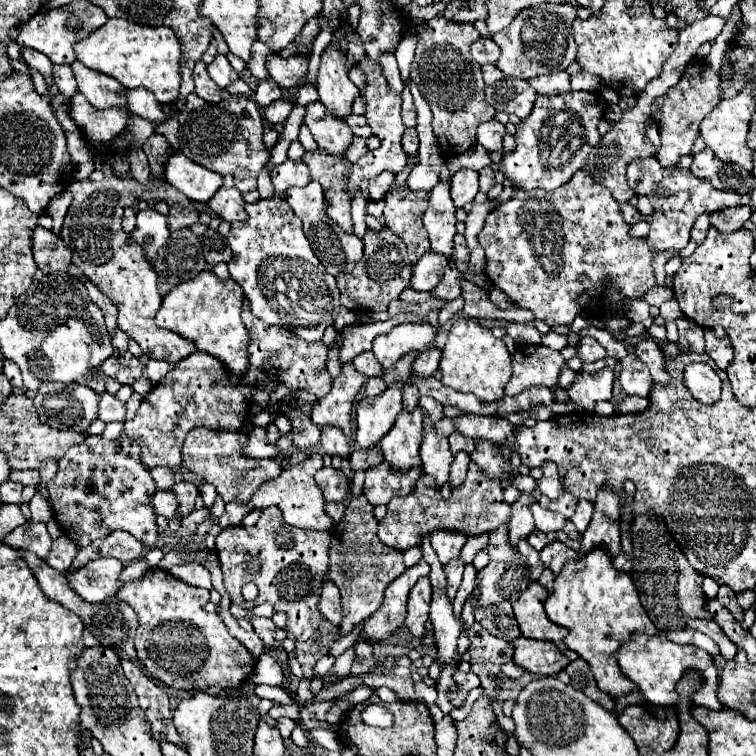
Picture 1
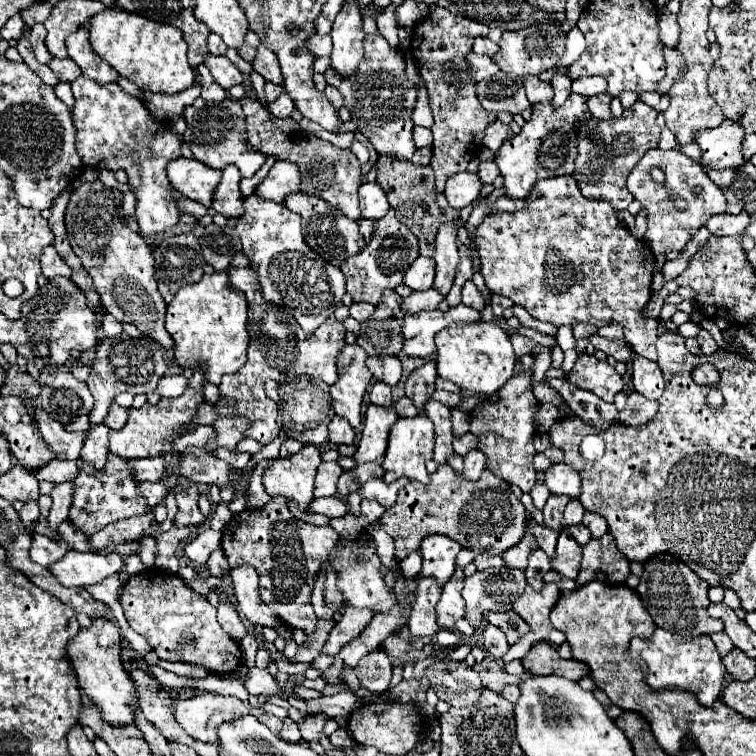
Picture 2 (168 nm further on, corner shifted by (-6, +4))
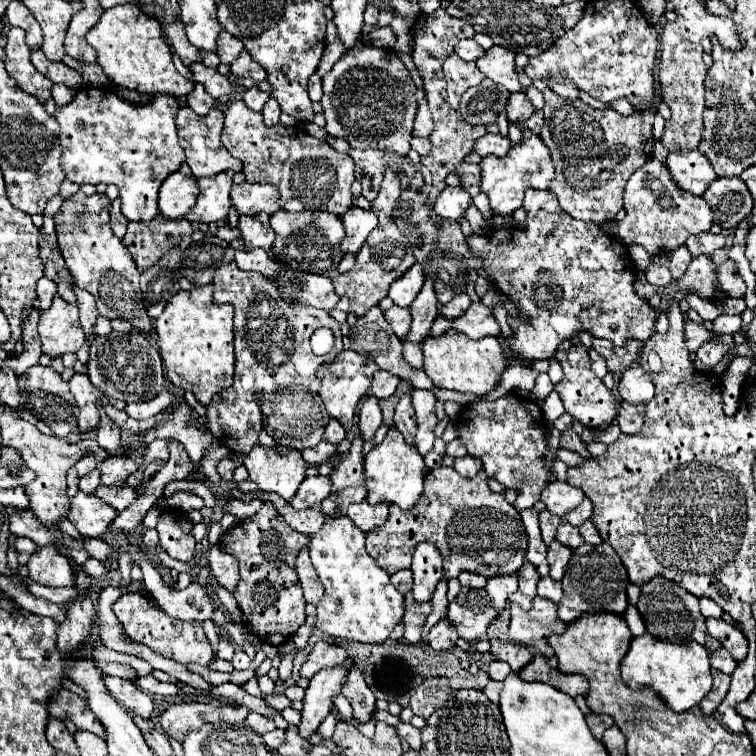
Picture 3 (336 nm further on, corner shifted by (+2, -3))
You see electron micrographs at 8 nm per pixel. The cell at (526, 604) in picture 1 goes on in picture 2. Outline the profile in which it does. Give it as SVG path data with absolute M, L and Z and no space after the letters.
M544 584L540 592L534 592L528 586L524 594L514 602L514 610L526 620L526 624L530 626L530 632L510 648L510 652L504 656L506 662L514 658L524 658L534 642L544 640L554 646L560 646L566 642L566 634L556 630L548 618L558 596L560 596L560 590L556 584Z

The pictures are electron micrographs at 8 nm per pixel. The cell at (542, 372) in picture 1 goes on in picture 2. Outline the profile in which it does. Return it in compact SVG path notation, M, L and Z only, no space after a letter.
M522 370L518 374L514 374L500 390L498 402L490 402L490 404L480 404L474 408L474 412L470 414L470 432L478 436L480 446L478 450L482 450L486 454L486 468L506 480L508 484L518 486L522 492L530 492L532 486L536 484L536 470L532 466L532 458L534 458L534 414L537 413L538 403L534 397L531 377L532 374L528 370Z

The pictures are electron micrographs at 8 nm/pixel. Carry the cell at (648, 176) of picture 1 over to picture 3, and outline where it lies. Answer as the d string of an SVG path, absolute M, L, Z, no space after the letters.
M656 157L634 171L634 175L628 179L624 191L624 211L626 217L612 227L612 235L624 245L642 245L652 257L674 251L676 247L684 245L690 235L704 233L712 225L712 211L708 203L702 197L678 191L670 175L666 175L666 165Z

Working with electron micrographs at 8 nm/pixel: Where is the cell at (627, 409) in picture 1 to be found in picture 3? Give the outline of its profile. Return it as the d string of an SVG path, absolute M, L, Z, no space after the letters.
M622 401L618 405L618 415L616 415L616 423L622 429L622 433L638 433L642 427L642 419L644 419L644 405L634 405L634 403L626 403Z

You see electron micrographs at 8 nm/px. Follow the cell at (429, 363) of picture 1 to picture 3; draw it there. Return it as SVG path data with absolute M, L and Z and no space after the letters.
M406 393L400 403L396 405L396 415L394 415L394 427L404 435L406 443L414 443L416 435L416 419L414 419L414 407L410 403L410 393Z

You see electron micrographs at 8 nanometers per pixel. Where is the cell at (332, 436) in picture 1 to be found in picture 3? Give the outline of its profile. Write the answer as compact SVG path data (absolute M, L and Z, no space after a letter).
M330 419L328 425L326 425L326 431L324 431L324 441L338 445L344 437L346 437L346 431L344 431L344 427L338 423L338 419Z

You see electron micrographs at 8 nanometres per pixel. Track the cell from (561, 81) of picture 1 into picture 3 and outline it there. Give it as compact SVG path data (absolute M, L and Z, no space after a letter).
M520 91L520 93L512 93L506 105L506 115L508 115L508 123L510 125L520 125L526 119L530 119L530 115L534 113L532 103L528 101L528 97Z

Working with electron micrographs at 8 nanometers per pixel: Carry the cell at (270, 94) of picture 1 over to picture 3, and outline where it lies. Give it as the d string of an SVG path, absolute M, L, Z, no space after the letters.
M250 87L246 93L244 93L244 103L246 103L246 107L248 109L252 109L252 111L262 111L262 107L264 107L264 103L268 101L268 93L264 93L264 91L260 91L258 87Z

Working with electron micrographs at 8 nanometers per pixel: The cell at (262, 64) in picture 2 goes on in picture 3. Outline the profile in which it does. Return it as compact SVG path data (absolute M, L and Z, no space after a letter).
M242 49L238 59L230 65L230 73L234 77L252 77L256 83L266 79L266 73L262 71L262 67L258 67L258 63L254 63L254 59L250 57L250 53L246 49Z

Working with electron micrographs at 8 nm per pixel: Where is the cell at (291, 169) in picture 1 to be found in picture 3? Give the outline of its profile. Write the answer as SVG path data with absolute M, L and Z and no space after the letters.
M240 183L232 185L232 205L240 215L256 215L260 211L272 215L278 211L278 189L274 185Z

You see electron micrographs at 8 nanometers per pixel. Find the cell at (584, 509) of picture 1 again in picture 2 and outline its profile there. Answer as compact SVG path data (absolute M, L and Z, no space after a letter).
M586 512L582 522L590 528L592 538L598 538L598 536L602 536L602 534L606 534L606 532L608 532L608 524L606 524L606 520L604 520L602 516L594 514L594 512Z

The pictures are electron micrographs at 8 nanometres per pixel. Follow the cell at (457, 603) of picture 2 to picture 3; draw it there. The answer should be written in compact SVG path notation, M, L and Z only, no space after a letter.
M448 619L438 621L430 633L428 633L428 645L434 651L450 651L456 645L458 639L458 631L454 631L454 627L448 627Z

